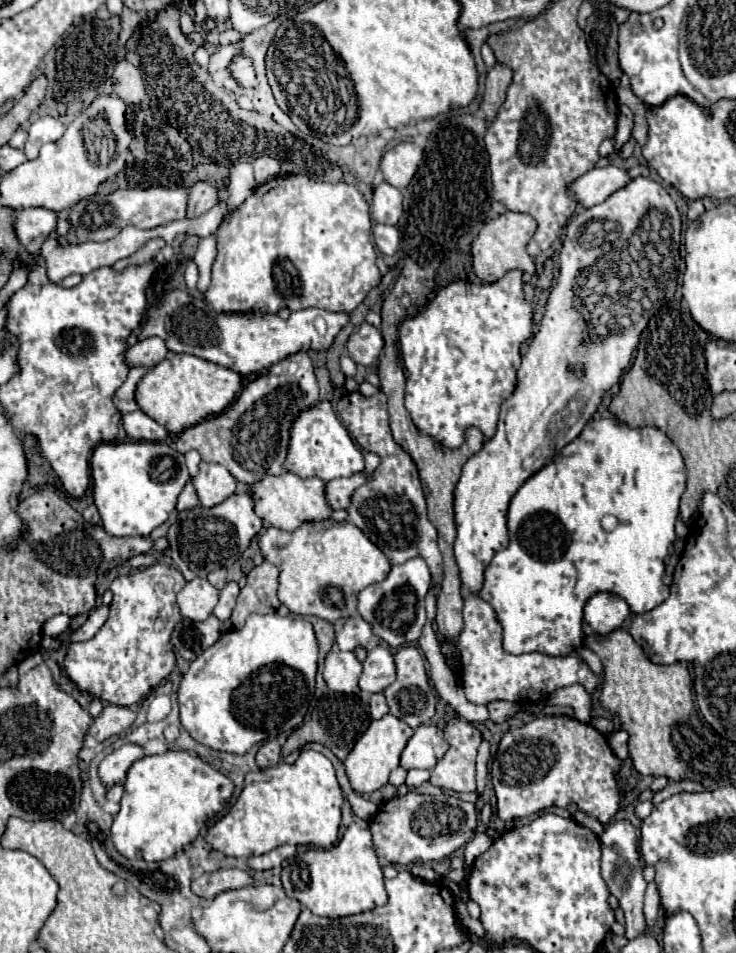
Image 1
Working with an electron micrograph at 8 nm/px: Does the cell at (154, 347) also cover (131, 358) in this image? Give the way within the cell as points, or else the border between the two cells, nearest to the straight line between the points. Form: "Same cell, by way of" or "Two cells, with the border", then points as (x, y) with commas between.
Same cell, by way of (150, 357)

